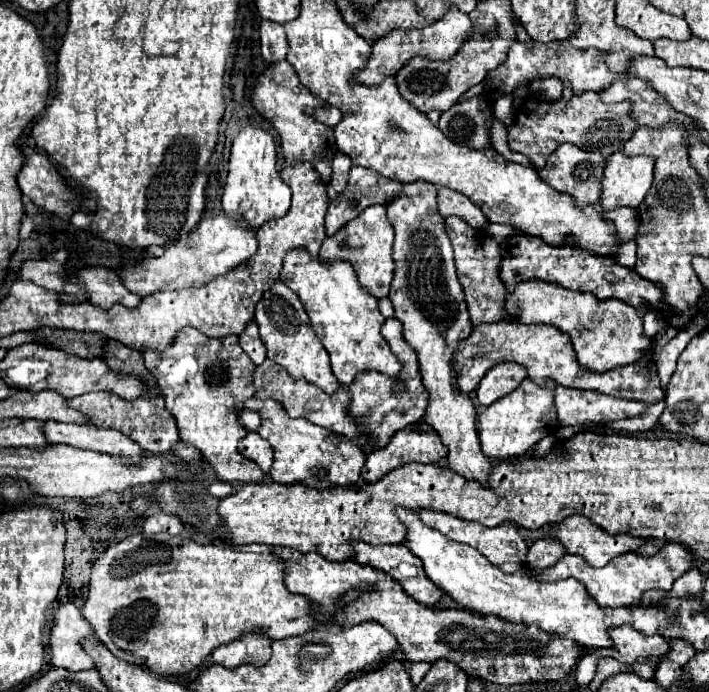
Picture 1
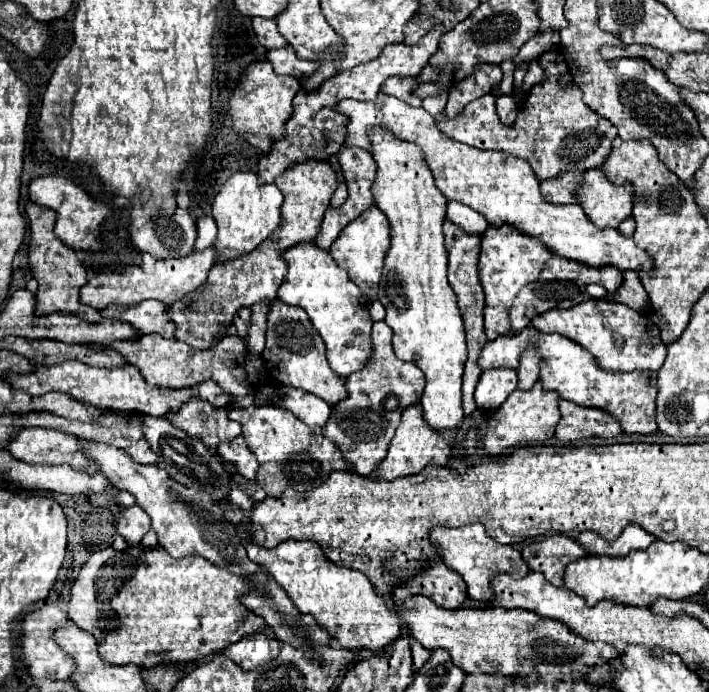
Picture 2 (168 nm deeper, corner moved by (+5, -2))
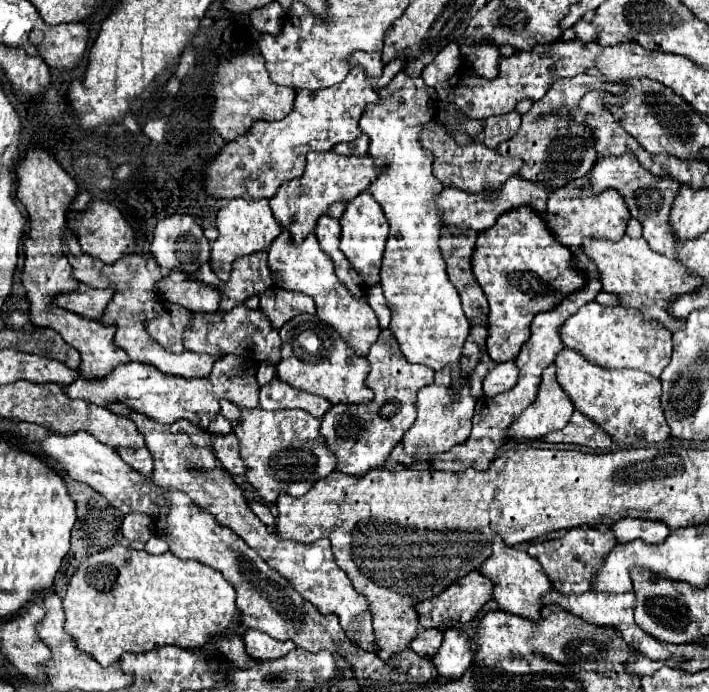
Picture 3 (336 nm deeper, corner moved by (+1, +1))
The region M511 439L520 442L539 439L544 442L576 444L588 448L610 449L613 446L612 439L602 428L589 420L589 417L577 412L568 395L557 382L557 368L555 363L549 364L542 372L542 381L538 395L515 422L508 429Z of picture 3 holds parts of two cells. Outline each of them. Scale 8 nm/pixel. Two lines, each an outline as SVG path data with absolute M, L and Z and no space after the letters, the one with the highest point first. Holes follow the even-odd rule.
M555 363L542 372L538 395L508 429L511 439L520 442L539 439L568 425L575 412L568 395L557 382Z
M577 411L572 414L567 426L558 431L550 432L546 436L539 438L539 440L549 443L576 444L594 449L610 449L613 446L612 439L606 432L602 431L598 424Z

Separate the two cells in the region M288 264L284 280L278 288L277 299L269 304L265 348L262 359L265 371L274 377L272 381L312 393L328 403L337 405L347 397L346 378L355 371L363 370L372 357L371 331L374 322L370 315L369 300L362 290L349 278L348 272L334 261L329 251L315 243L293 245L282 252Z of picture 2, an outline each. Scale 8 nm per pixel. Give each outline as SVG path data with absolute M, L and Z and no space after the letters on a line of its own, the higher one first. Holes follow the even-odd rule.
M313 242L293 245L282 252L282 257L288 267L278 288L277 299L306 311L325 343L326 357L334 373L348 378L351 373L363 370L373 353L371 331L375 321L370 315L368 298L349 278L348 272L334 261L329 251L320 249Z
M273 299L267 313L265 348L262 352L265 371L274 377L272 381L312 393L328 403L337 405L347 397L346 378L332 371L326 357L326 346L320 334L306 314L298 306L287 305L281 299Z

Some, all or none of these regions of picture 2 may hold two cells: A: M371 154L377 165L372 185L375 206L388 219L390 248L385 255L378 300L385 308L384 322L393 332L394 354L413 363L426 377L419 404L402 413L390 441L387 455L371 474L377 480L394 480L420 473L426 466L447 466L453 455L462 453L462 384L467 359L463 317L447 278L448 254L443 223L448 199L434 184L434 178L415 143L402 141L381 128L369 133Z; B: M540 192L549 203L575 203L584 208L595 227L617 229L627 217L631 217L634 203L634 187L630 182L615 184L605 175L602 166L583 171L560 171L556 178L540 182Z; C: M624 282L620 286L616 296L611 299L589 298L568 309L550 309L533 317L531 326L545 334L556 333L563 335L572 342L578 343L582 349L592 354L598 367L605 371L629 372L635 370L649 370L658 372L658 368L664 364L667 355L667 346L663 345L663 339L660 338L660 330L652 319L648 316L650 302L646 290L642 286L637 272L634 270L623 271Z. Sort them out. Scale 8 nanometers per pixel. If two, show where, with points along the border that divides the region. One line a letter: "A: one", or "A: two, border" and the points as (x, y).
A: two, border (419, 403), (422, 419), (432, 429), (438, 432), (450, 431), (453, 434), (454, 454)
B: two, border (584, 172), (582, 182), (575, 191), (577, 201)
C: two, border (610, 300), (627, 304), (639, 312), (647, 314)

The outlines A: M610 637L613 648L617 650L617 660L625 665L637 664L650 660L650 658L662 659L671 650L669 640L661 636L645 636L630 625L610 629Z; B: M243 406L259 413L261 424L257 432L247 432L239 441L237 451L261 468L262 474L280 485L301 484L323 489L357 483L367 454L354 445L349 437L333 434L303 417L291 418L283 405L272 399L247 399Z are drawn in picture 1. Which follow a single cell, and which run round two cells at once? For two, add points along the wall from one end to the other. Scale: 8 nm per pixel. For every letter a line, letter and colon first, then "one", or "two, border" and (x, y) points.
A: one
B: two, border (256, 432), (268, 442), (272, 449), (272, 461), (268, 475)

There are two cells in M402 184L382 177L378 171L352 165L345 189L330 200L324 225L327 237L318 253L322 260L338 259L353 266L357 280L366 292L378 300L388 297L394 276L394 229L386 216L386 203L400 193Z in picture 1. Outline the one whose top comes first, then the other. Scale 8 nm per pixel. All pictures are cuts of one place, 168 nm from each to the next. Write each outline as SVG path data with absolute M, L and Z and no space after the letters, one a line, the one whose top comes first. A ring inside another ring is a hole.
M353 164L344 191L339 195L335 195L330 200L330 205L324 219L327 236L335 235L341 227L349 224L349 221L359 216L365 208L375 204L386 205L386 203L393 201L398 193L400 193L401 186L401 183L393 179L388 179L388 177L382 177L380 173L374 171L374 169Z
M375 204L365 208L359 216L341 227L333 236L327 236L318 253L322 260L338 259L353 266L357 280L366 292L378 300L388 297L394 276L393 245L394 229L386 216L386 207Z

